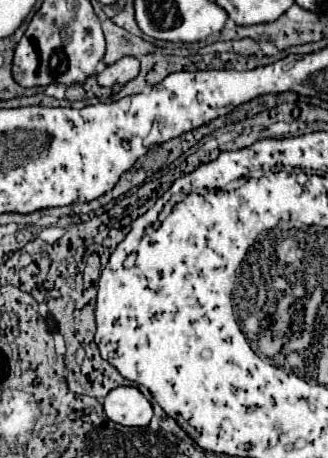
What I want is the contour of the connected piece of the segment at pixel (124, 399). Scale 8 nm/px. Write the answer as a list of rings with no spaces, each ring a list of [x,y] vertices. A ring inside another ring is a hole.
[[[134,386],[110,390],[104,400],[104,412],[112,422],[122,426],[148,426],[154,416],[152,404]]]

